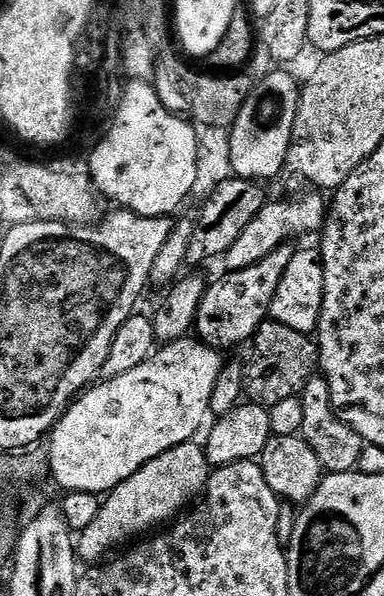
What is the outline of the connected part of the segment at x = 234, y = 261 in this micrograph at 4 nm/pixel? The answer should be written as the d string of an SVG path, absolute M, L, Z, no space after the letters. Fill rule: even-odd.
M309 191L302 201L273 201L270 200L261 210L251 223L243 230L243 235L231 243L231 247L223 255L225 269L230 273L239 271L243 267L251 267L259 263L259 259L267 259L271 251L275 251L281 245L292 242L292 237L301 237L304 233L316 234L325 224L327 216L327 201L325 201L320 192Z

